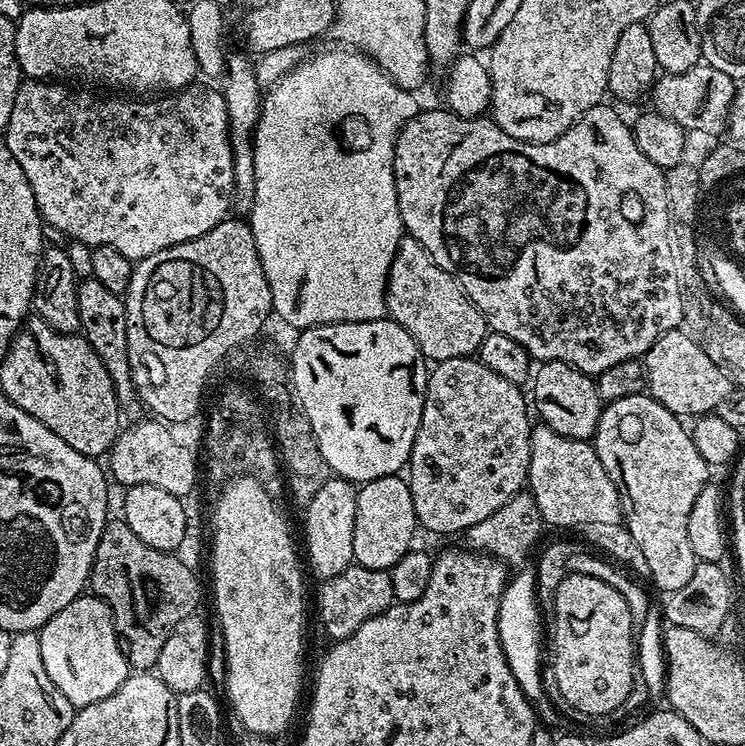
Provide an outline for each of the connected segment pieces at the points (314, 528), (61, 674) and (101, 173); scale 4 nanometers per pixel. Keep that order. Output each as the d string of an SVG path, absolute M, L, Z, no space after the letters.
M330 478L321 486L314 498L303 509L304 544L308 547L308 560L320 578L342 574L354 561L354 514L358 488L353 481Z
M95 594L77 596L70 606L58 610L58 614L54 614L39 633L46 674L50 674L50 682L66 694L73 709L79 710L94 702L102 702L102 698L110 698L110 694L114 694L130 674L120 637L116 635L112 612L108 603Z
M29 79L21 83L18 98L14 102L14 114L10 114L10 122L2 138L8 143L10 154L14 154L14 162L22 166L22 174L26 174L26 182L30 182L30 190L34 190L34 202L40 211L40 218L49 229L57 228L64 236L77 240L80 244L88 244L89 249L98 246L114 246L118 254L126 254L133 262L146 259L150 254L158 254L158 250L166 250L170 246L178 246L182 242L190 242L206 230L214 230L223 220L229 219L232 208L232 191L234 190L234 158L228 137L228 111L223 91L212 88L196 88L189 86L159 98L124 98L128 100L96 100L88 96L79 96L71 92L71 87L60 82L45 82Z

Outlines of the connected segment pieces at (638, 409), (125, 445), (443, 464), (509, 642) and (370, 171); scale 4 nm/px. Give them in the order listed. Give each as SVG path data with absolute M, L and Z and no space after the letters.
M650 394L627 396L603 405L600 427L596 429L594 437L594 447L602 466L609 476L618 478L622 485L622 495L626 501L626 527L646 558L650 580L664 594L682 590L682 586L686 586L686 582L690 582L694 574L698 561L690 547L690 510L694 510L698 494L710 480L710 466L702 458L702 454L698 454L698 446L694 446L691 431L686 424L684 428L684 424L681 417L666 410L666 406L662 406L662 402L658 402Z
M155 418L147 419L137 428L125 427L108 449L106 468L111 479L115 483L117 480L124 484L125 489L134 486L158 486L158 490L166 490L166 494L188 498L196 488L195 454L172 433L175 431L167 423Z
M463 356L462 358L450 358L441 360L429 371L428 389L424 395L424 409L422 410L422 422L418 426L418 434L414 438L412 453L406 465L406 479L410 486L410 494L414 498L414 514L417 525L428 532L457 532L463 534L470 526L482 522L482 518L490 518L494 510L506 506L510 498L514 498L528 483L528 467L530 466L530 454L532 453L533 417L530 415L530 404L522 393L521 385L508 382L502 378L502 374L494 374L490 366L486 366L478 358Z
M532 566L521 567L511 575L499 604L499 638L511 673L536 711L537 719L545 726L556 728L560 714L544 692L544 678L540 664L542 652L542 613L538 603L537 575Z
M336 46L329 52L320 52L317 56L301 59L290 74L280 79L275 87L269 89L260 105L260 120L256 124L256 134L252 138L254 150L254 202L250 213L250 223L254 242L258 246L258 258L272 287L272 310L281 316L295 330L317 328L320 324L345 324L346 322L370 322L385 319L388 303L384 294L388 290L388 271L394 262L394 256L405 235L404 223L398 210L398 194L394 186L394 146L402 126L410 122L422 110L413 93L398 86L386 75L374 61L368 59L359 50L349 50Z

